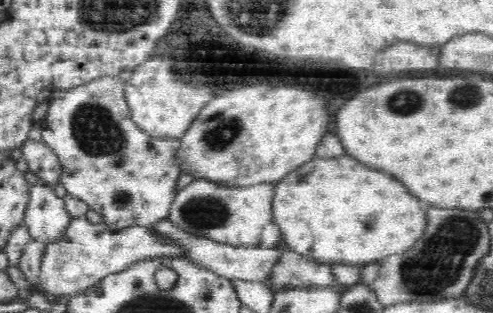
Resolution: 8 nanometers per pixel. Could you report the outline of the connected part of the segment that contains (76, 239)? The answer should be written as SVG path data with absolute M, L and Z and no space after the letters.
M71 217L68 227L46 244L37 287L53 296L74 295L94 285L101 277L119 272L132 262L158 257L182 258L178 246L151 235L144 226L133 226L121 230L108 228L105 223L90 223L86 217Z

